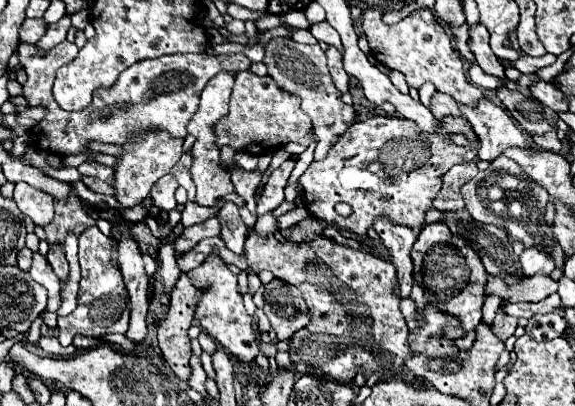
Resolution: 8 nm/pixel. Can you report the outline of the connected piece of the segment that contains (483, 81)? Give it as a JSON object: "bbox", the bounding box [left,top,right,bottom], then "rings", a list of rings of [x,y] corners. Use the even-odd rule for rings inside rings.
{"bbox":[469,65,517,91],"rings":[[[471,65],[471,67],[469,67],[469,77],[471,77],[473,85],[477,85],[477,87],[481,87],[481,89],[487,89],[487,91],[497,91],[499,87],[517,89],[517,83],[513,83],[513,81],[509,81],[509,79],[501,81],[501,79],[497,79],[497,77],[493,77],[493,75],[487,75],[487,73],[483,73],[483,69],[479,69],[479,65]]]}

